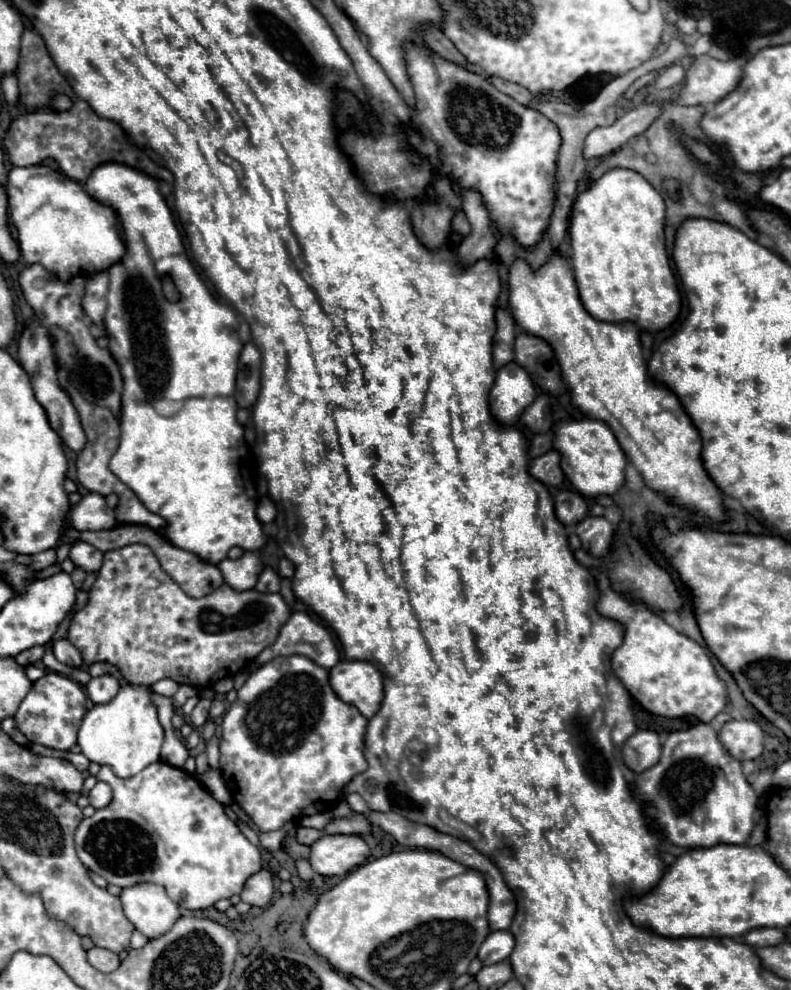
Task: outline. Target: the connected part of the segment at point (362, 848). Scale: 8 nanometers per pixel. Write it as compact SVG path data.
M325 835L309 849L313 871L329 877L347 875L369 857L369 847L359 835Z

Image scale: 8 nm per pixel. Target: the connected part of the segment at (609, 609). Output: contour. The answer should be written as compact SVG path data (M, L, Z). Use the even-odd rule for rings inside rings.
M599 573L599 591L599 613L625 623L623 645L613 653L611 659L613 671L621 679L625 689L647 711L661 717L693 715L699 721L711 721L717 713L725 709L727 687L717 677L703 647L675 631L659 615L655 615L655 611L623 603L623 599L619 599L619 595L615 595L611 587L607 587L607 579L603 579L603 573Z

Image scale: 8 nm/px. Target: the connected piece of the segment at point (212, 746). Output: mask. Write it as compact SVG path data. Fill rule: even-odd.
M213 737L206 744L206 753L208 762L211 767L220 771L220 751L219 751L219 740L217 737Z

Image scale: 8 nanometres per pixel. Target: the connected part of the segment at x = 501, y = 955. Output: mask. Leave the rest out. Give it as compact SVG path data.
M493 931L479 947L477 957L483 965L493 965L505 961L511 955L511 947L515 947L515 939L511 939L509 931Z

